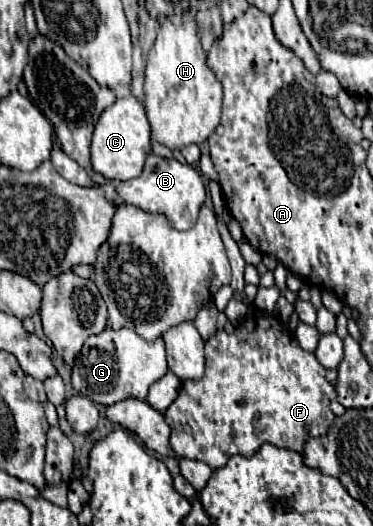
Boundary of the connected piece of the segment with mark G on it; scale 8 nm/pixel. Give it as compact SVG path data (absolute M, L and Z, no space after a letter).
M106 328L102 334L90 336L84 342L72 368L72 386L76 392L84 394L92 402L110 406L126 398L144 400L148 388L158 382L166 372L168 366L162 338L148 342L132 328Z

